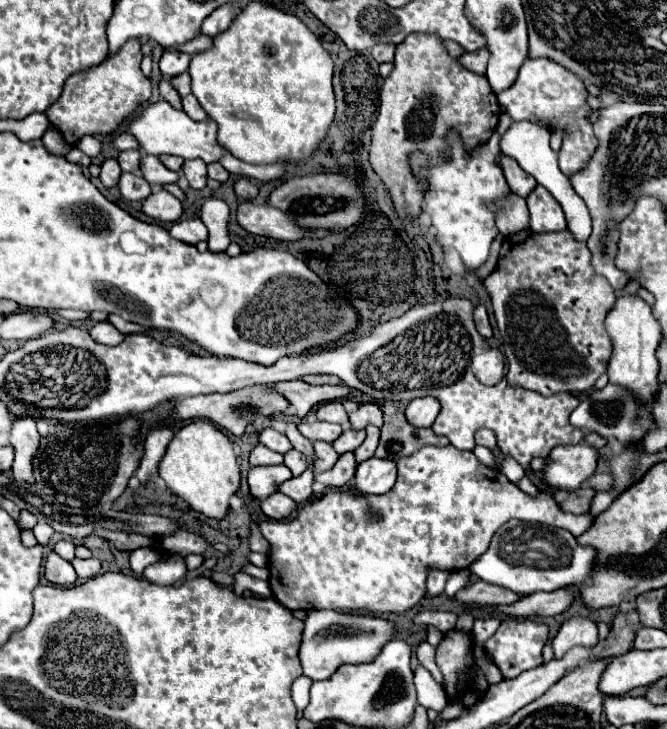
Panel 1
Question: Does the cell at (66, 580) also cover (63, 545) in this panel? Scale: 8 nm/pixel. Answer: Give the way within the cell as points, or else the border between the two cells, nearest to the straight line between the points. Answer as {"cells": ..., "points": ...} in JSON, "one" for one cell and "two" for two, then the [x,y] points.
{"cells":"two","points":[[53,551],[56,552],[58,556],[64,558],[64,560],[67,560],[68,562],[72,563]]}

